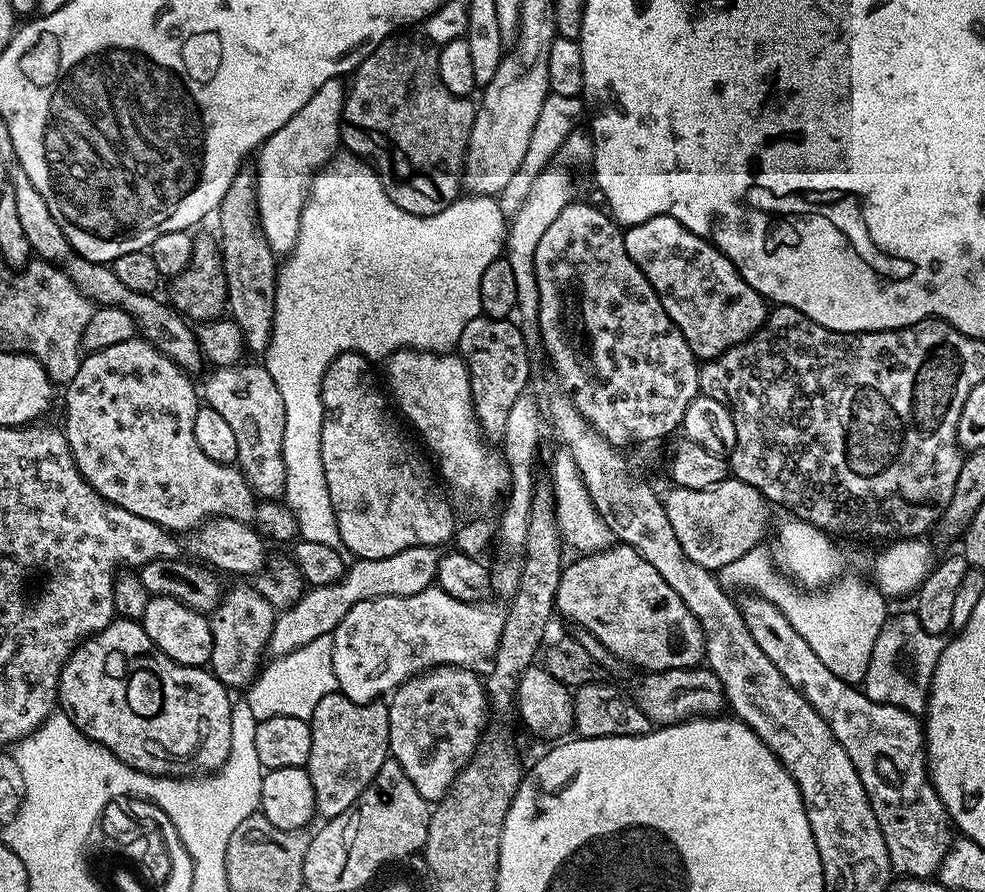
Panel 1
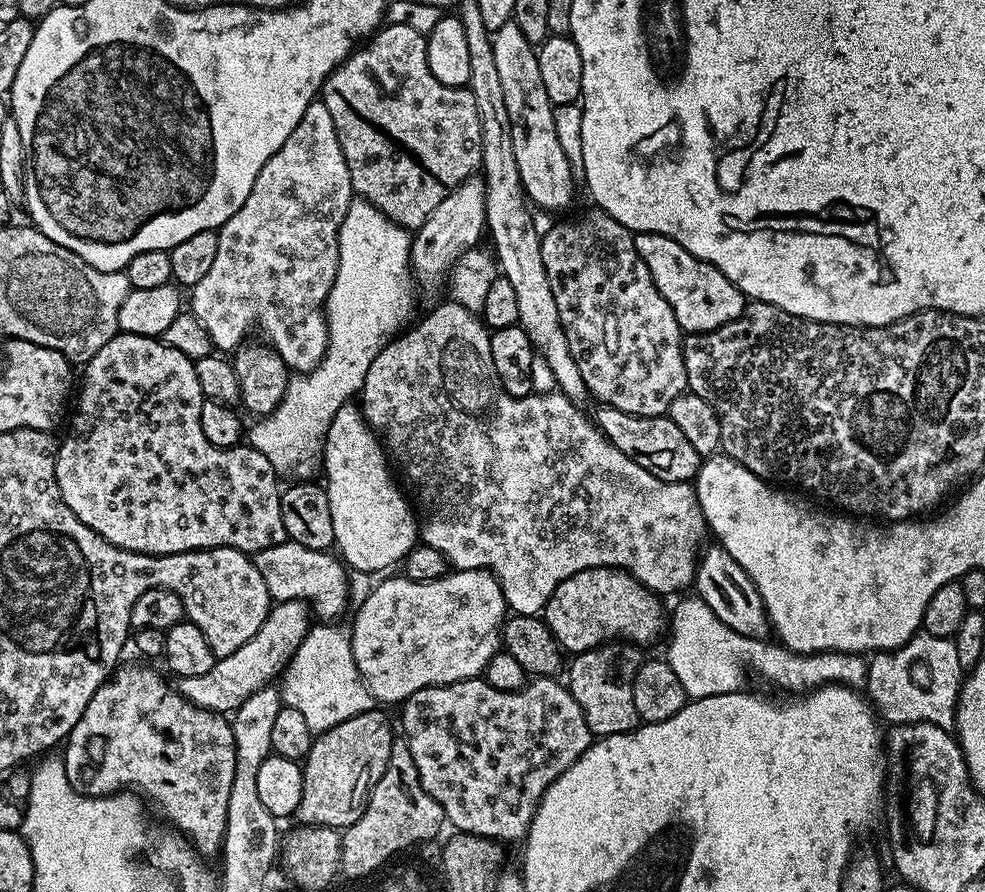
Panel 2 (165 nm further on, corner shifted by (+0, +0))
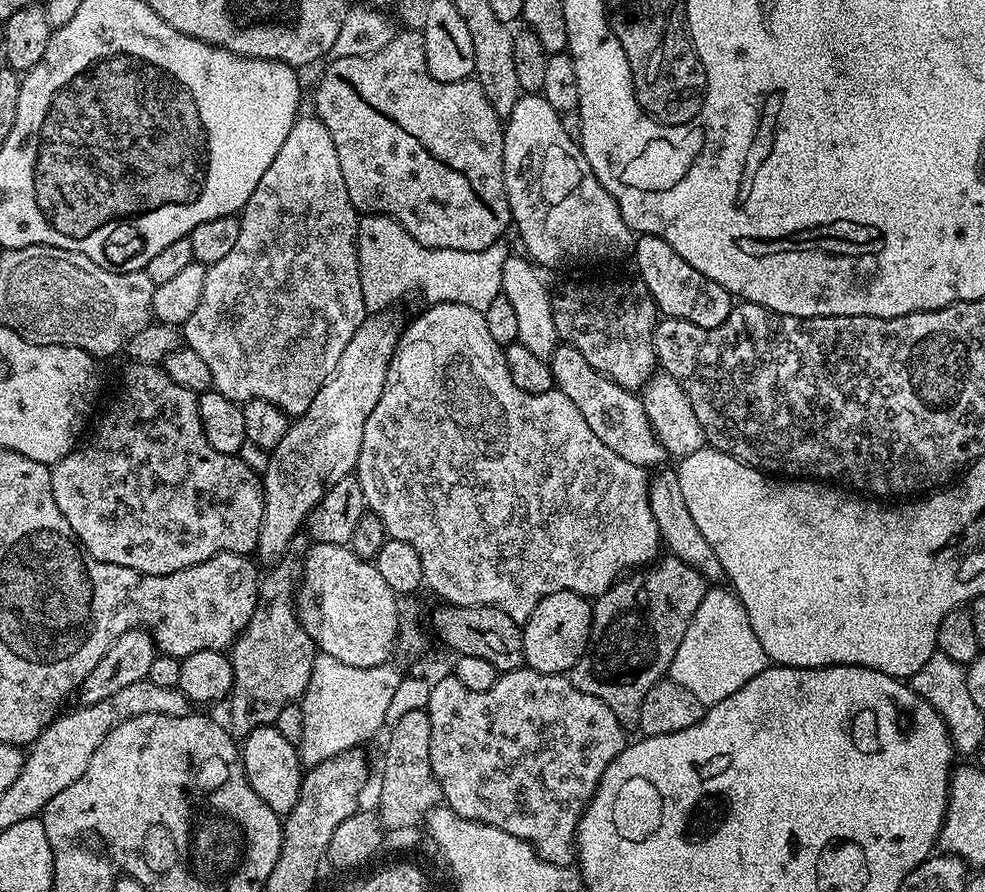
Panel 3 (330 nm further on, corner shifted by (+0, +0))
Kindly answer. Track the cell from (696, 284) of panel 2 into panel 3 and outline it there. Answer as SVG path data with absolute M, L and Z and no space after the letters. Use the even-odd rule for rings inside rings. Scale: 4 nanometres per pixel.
M637 235L634 240L634 257L636 256L636 268L638 279L644 283L646 290L656 303L656 311L661 317L673 320L685 320L694 322L694 326L703 328L717 328L726 322L730 310L734 307L734 297L714 278L706 278L706 274L694 270L682 254L674 250L662 238L657 236Z

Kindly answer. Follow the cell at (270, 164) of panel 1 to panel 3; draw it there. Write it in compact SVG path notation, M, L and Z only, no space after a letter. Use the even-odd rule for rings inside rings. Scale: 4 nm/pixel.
M301 115L294 122L290 134L286 134L286 142L282 142L282 150L274 154L274 162L270 162L270 170L262 174L258 186L254 186L254 194L246 202L239 213L240 229L238 238L231 248L230 254L222 258L222 262L207 265L206 287L202 290L202 298L198 301L194 314L182 326L183 343L194 354L199 354L206 362L212 375L212 388L226 398L237 402L265 400L282 409L289 418L301 416L314 402L314 394L322 390L326 378L334 374L334 366L338 366L338 358L342 358L342 350L346 350L346 342L354 338L354 330L362 326L366 315L366 305L362 294L362 278L356 253L356 226L358 213L346 194L346 182L342 182L342 166L338 166L338 150L334 150L334 138L330 138L330 130L315 115Z

